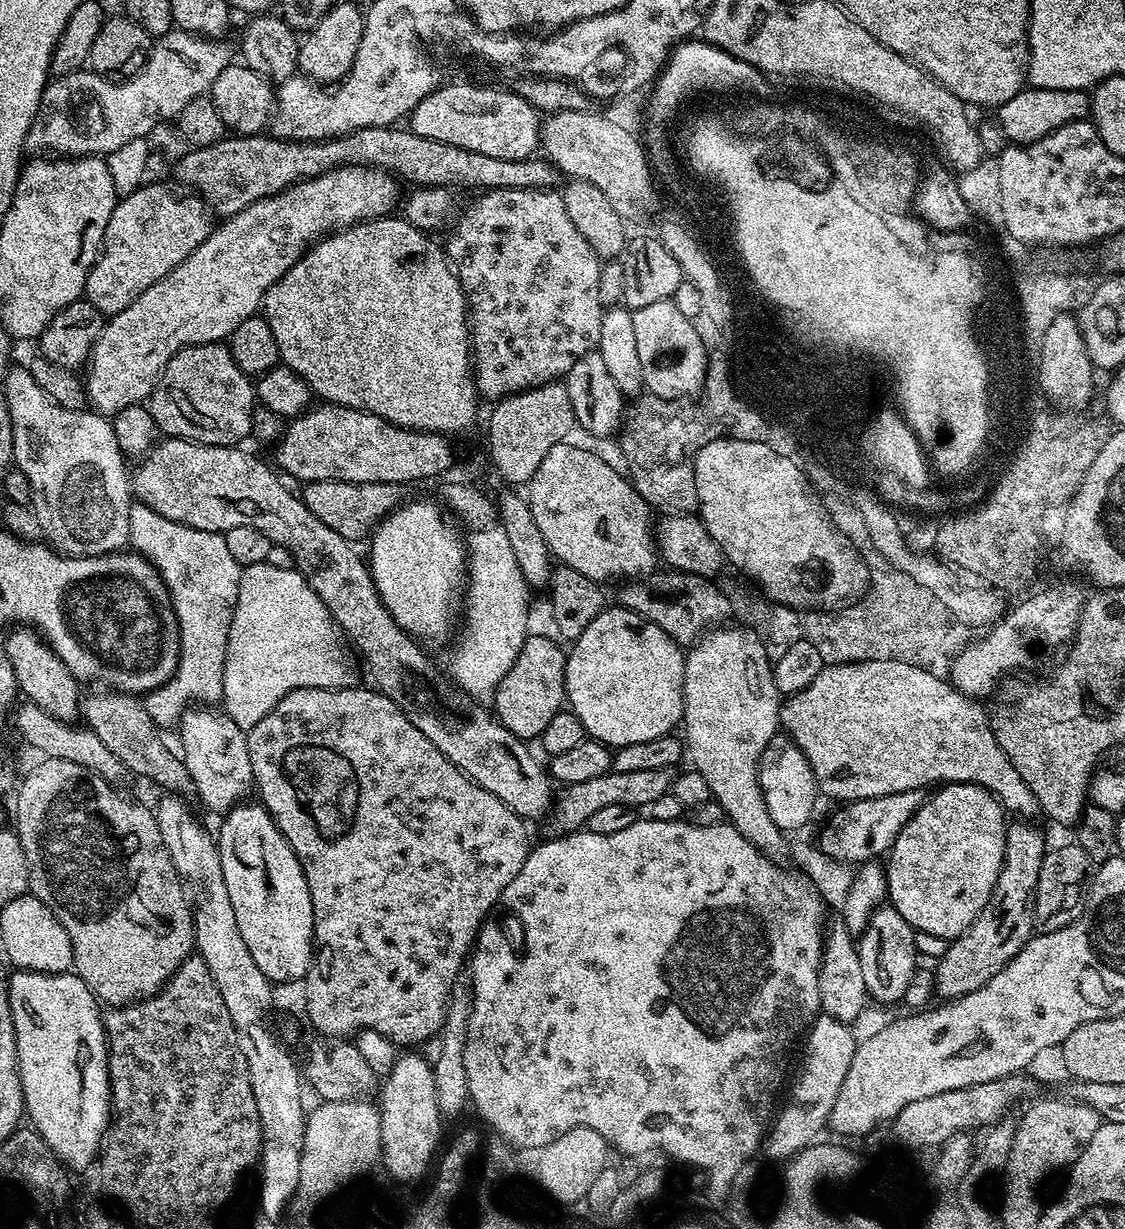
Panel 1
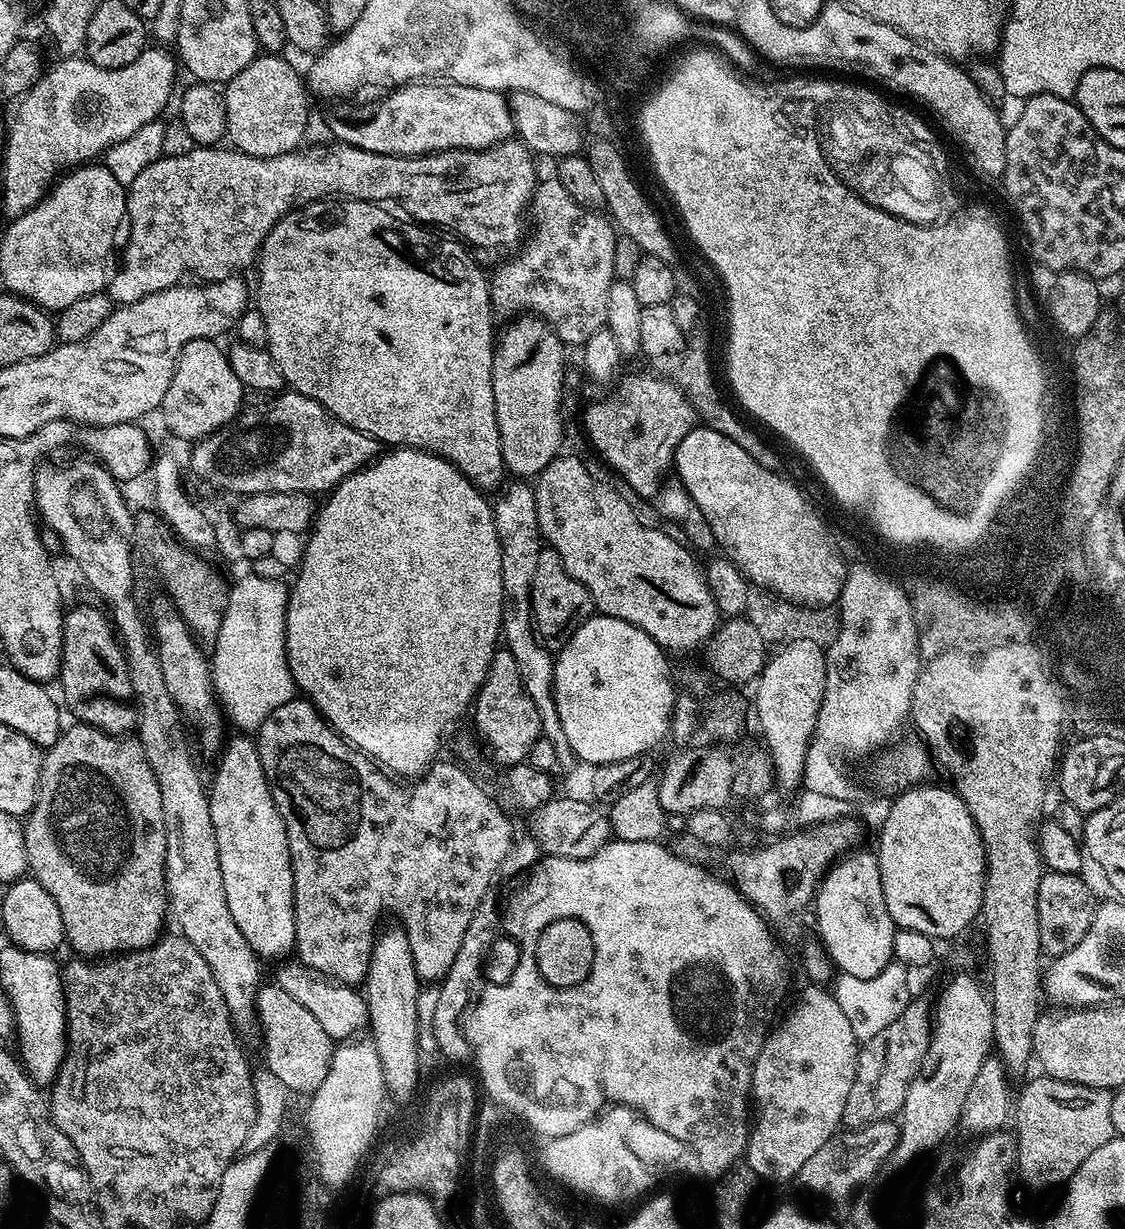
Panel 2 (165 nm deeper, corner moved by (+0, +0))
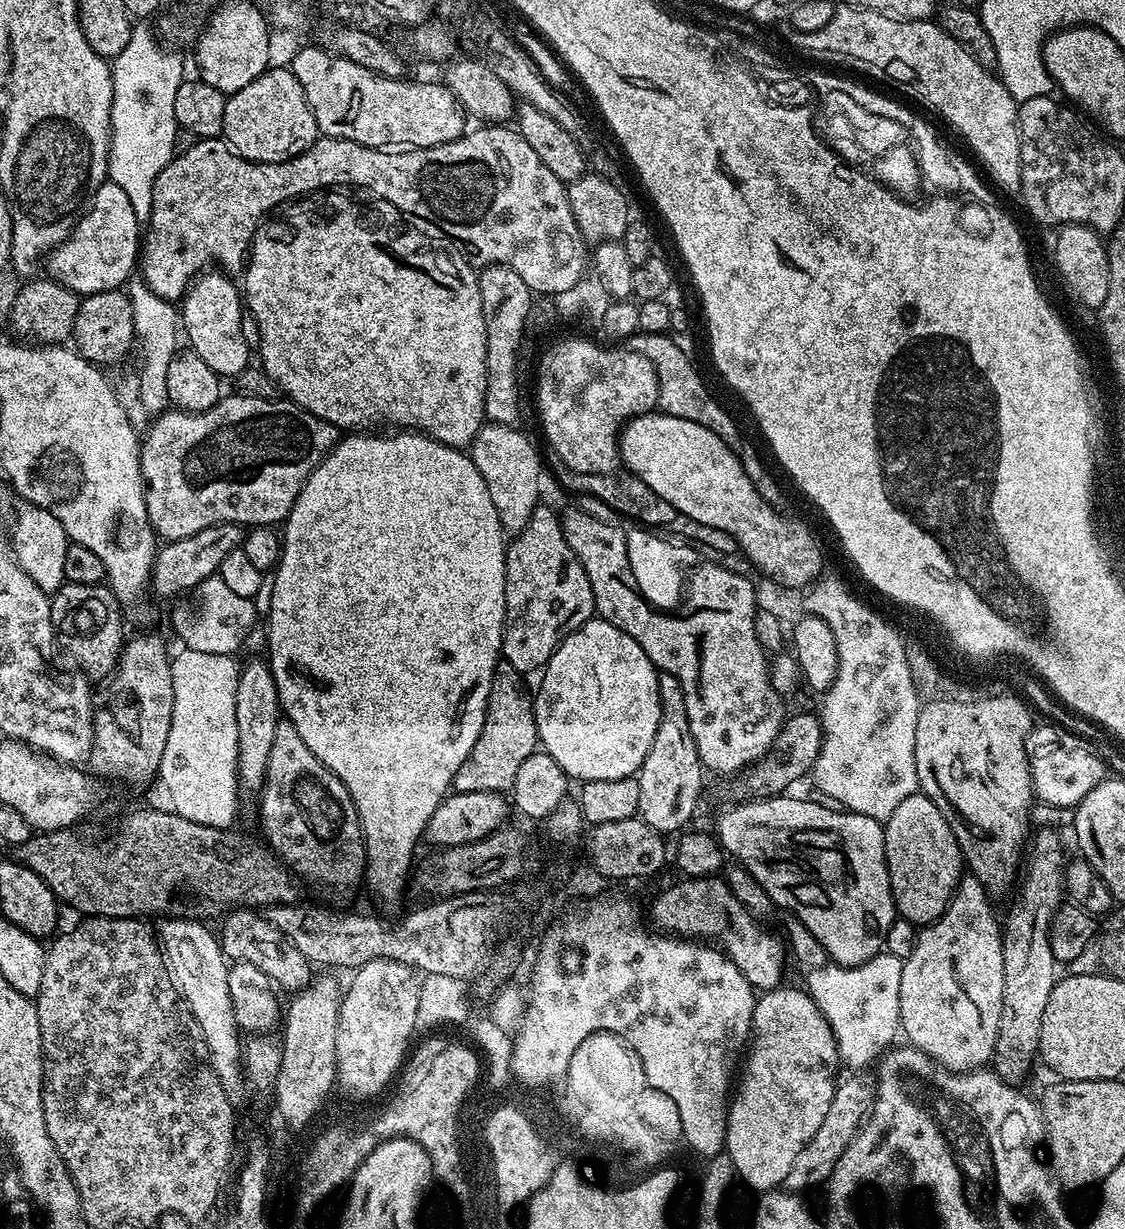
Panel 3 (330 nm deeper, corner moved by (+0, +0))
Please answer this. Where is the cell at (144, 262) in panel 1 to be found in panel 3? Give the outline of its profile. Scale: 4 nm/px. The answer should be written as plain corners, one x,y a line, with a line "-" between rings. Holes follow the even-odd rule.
476,126
473,132
472,129
465,131
464,135
459,136
457,140
451,140
433,148
410,148
407,150
367,148
358,142
321,135
300,156
290,157
288,160
280,161
277,164
255,164
253,160
242,158
238,153
232,151
228,141
223,138
202,138
198,142
198,146
193,146
192,149
186,150
186,154
181,156
173,155
171,162
166,166
166,170
162,170
162,174
158,174
158,178
154,182
154,206
152,207
150,218
146,222
146,231
142,236
142,255
138,260
139,267
141,269
144,267
144,273
142,273
144,283
149,284
154,290
154,294
158,294
162,299
176,302
192,287
197,277
209,265
219,266
228,274
243,273
248,258
248,250
252,247
254,234
265,217
272,214
267,214
267,212
274,211
279,204
284,204
287,200
296,200
299,196
308,196
311,192
322,191
323,188
365,188
366,191
373,192
371,195
375,199
384,200
387,204
393,204
399,212
404,213
405,216
413,221
423,222
425,225
433,224
433,226
428,226
435,229
437,233
447,236
449,241
455,242
457,245
465,244
465,246
460,245
465,249
473,248
476,251
477,258
482,262
481,265
501,264
510,270
514,270
514,274
518,274
518,278
522,278
522,282
526,282
526,286
533,294
544,293
547,296
554,297
564,290
569,290
570,287
586,276
586,269
590,264
590,252
586,247
584,235
581,234
574,222
574,214
570,210
570,198
568,197
566,185
558,178
554,178
553,172
542,163
542,158
538,158
538,153
531,148
530,142
526,142
526,138
522,138
515,127

